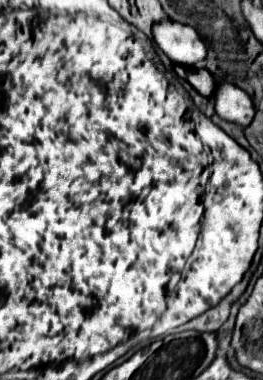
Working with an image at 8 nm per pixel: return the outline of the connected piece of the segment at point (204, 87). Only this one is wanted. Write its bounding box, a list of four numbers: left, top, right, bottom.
[190,70,216,96]

